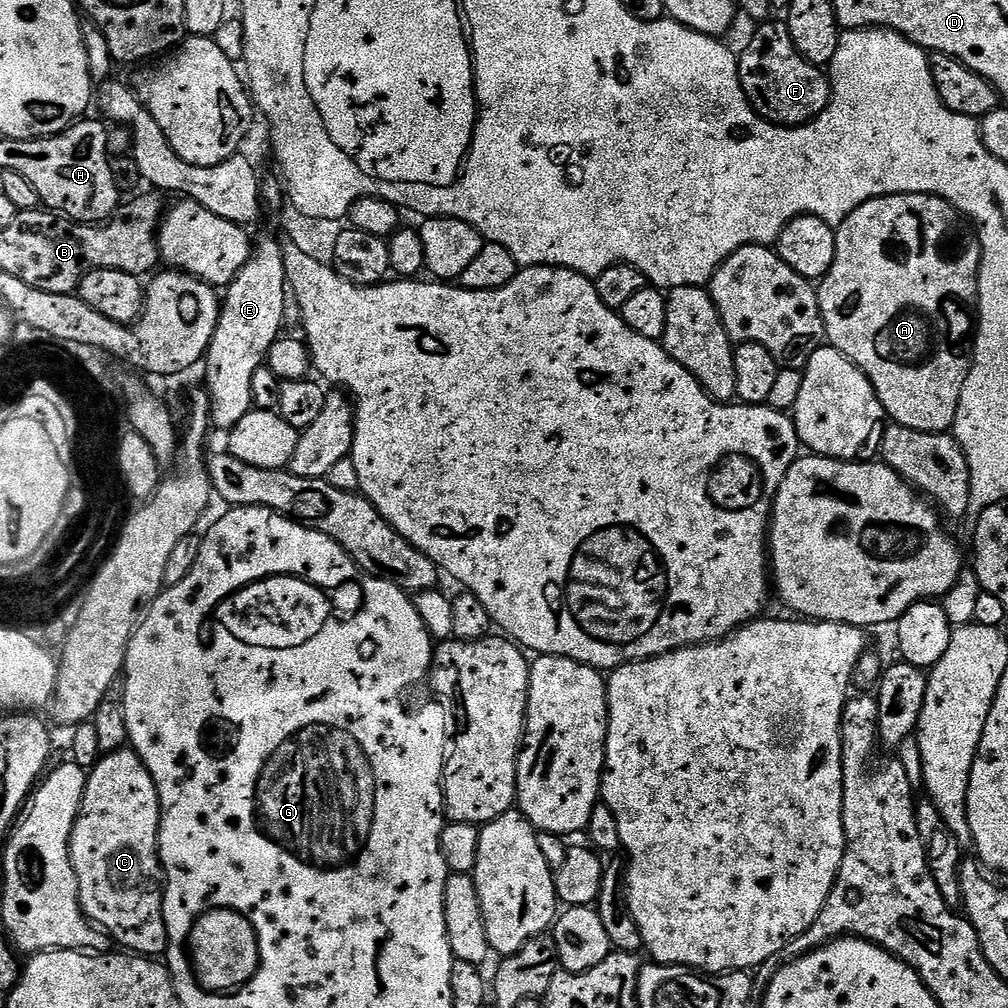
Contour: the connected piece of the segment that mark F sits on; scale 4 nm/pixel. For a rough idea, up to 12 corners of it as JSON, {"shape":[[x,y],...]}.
{"shape":[[787,23],[739,53],[742,90],[786,128],[826,110],[832,85]]}

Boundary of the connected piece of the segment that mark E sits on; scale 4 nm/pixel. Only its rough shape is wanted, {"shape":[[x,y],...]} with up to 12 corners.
{"shape":[[276,240],[223,293],[206,353],[212,422],[254,405],[250,378],[280,339],[290,268]]}

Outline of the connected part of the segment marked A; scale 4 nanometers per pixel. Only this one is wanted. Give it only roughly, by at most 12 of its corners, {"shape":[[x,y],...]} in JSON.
{"shape":[[867,200],[818,284],[827,343],[889,421],[947,433],[980,249],[956,209]]}

